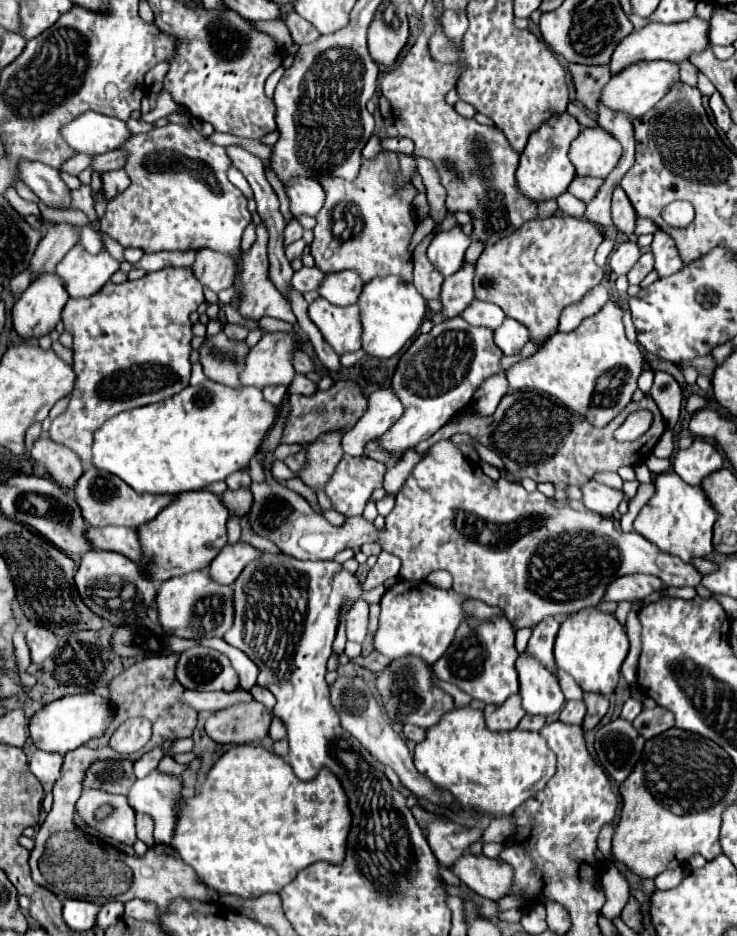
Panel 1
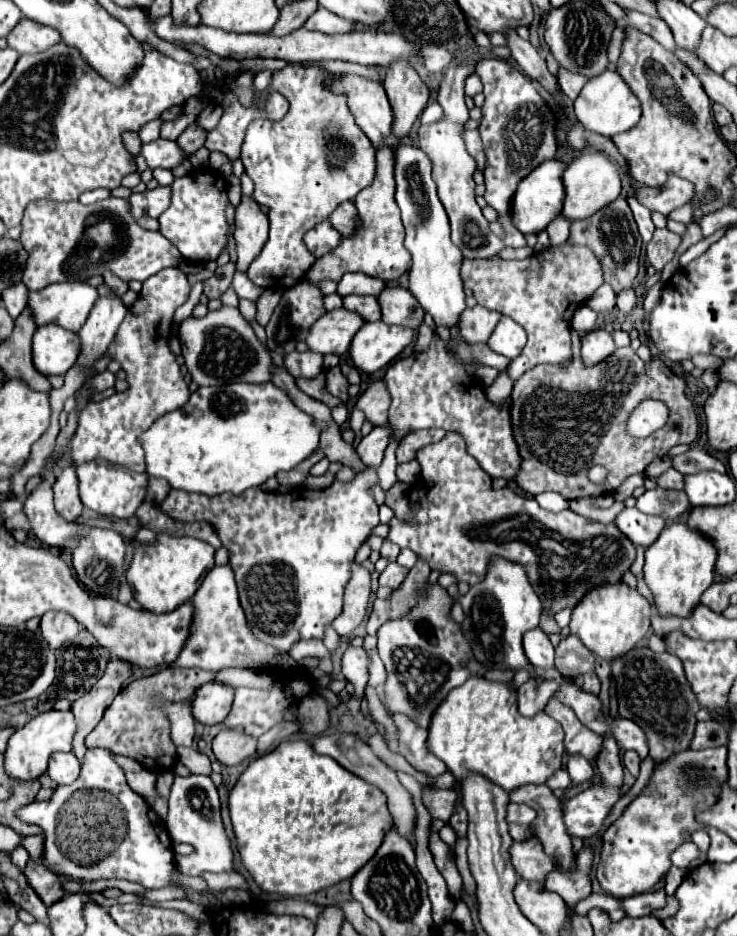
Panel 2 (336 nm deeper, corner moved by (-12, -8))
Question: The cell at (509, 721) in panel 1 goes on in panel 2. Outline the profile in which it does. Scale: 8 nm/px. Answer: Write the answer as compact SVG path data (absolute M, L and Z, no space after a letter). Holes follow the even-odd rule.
M526 681L518 687L518 711L526 717L536 715L546 707L548 699L554 695L556 689L558 683L538 683L538 687L534 687L534 683Z

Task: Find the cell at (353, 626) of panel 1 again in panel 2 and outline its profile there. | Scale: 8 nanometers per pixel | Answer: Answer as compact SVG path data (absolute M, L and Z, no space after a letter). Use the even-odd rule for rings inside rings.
M354 561L350 583L346 583L344 591L344 609L338 619L334 619L332 627L340 637L350 635L370 613L370 571Z

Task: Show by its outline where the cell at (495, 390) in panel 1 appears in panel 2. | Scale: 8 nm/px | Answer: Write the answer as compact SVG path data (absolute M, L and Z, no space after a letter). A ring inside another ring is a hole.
M568 243L546 249L534 259L526 257L522 261L506 261L496 255L490 259L464 259L460 276L464 287L472 289L476 301L482 307L498 311L500 315L506 315L524 327L528 343L522 349L522 355L518 355L508 367L508 373L514 381L540 363L570 363L572 313L604 283L602 265L596 255L588 247L572 247Z

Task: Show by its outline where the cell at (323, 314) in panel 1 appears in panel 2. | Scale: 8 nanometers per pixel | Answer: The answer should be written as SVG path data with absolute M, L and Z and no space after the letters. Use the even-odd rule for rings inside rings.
M346 295L344 307L360 313L366 321L380 319L380 303L376 295Z

